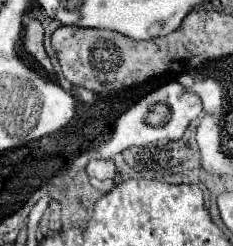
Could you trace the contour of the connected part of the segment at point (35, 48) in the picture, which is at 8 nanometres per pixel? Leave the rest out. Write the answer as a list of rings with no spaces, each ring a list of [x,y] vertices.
[[[29,20],[29,22],[27,22],[23,44],[25,44],[25,50],[27,50],[49,74],[53,74],[51,60],[49,60],[49,56],[45,54],[45,48],[43,48],[43,26],[41,26],[39,20]]]

